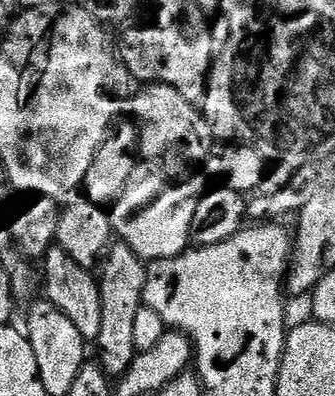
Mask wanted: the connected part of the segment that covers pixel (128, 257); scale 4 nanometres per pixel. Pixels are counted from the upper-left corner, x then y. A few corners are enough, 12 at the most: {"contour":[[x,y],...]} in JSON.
{"contour":[[114,242],[99,268],[95,361],[120,380],[137,356],[147,267]]}

